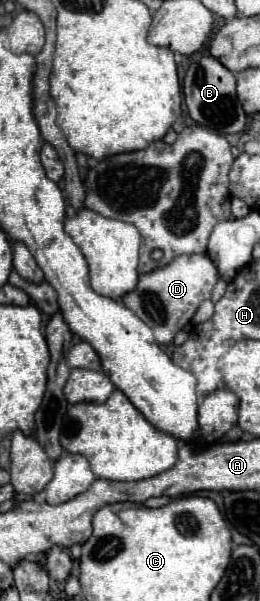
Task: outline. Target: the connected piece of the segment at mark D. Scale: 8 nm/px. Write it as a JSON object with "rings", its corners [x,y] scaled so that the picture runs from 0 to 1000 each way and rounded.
{"rings":[[[692,424],[623,448],[546,454],[531,461],[523,481],[485,488],[469,494],[469,504],[592,551],[592,561],[615,574],[646,574],[662,571],[669,557],[715,537],[731,537],[762,507],[792,498],[792,488],[808,498],[831,468],[838,468],[838,448],[800,424]]]}

